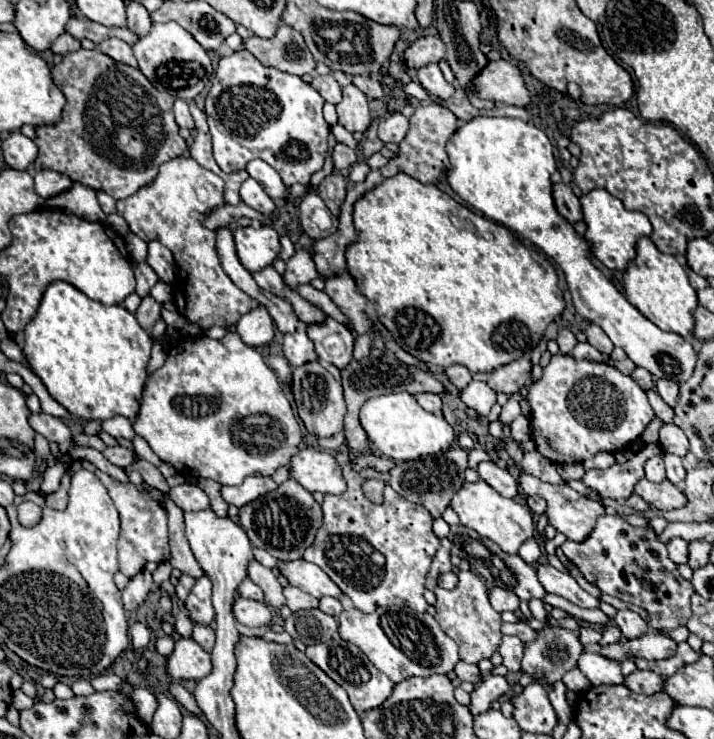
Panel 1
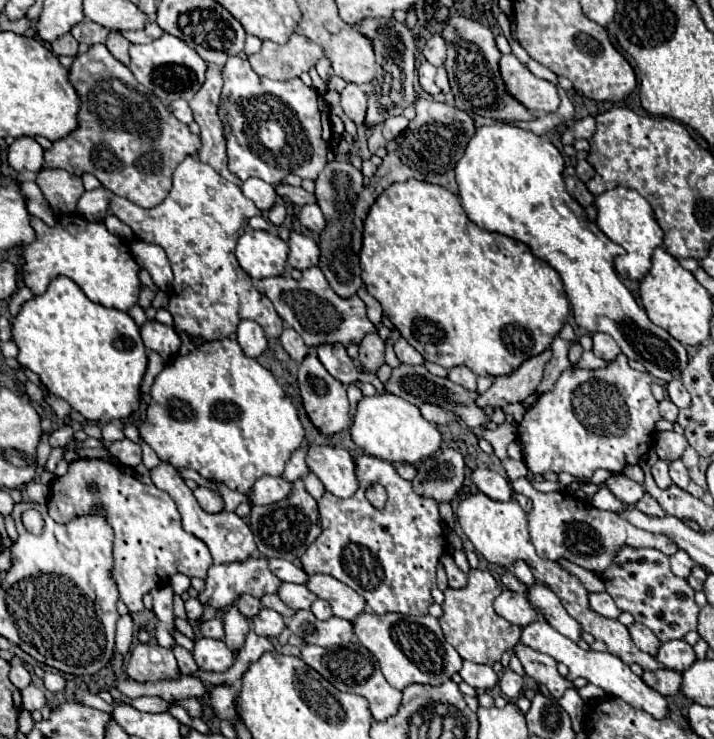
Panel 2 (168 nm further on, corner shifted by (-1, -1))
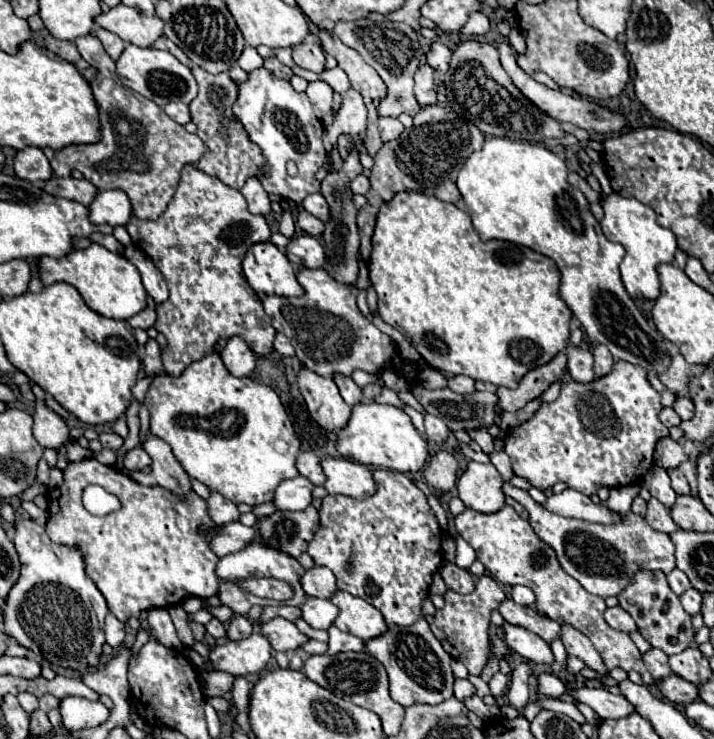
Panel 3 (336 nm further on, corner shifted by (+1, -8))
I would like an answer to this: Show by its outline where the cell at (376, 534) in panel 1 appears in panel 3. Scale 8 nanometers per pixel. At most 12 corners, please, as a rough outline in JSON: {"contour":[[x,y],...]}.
{"contour":[[377,469],[327,495],[309,555],[389,625],[421,615],[443,531],[421,489]]}

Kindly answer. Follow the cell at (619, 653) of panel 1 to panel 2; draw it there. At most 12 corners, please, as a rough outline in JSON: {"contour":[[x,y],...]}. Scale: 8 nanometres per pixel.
{"contour":[[685,640],[659,646],[655,658],[667,668],[683,672],[695,662]]}

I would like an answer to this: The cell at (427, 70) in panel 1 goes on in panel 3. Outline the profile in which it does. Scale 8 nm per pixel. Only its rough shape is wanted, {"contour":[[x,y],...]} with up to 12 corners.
{"contour":[[429,65],[415,73],[415,97],[421,107],[437,103]]}

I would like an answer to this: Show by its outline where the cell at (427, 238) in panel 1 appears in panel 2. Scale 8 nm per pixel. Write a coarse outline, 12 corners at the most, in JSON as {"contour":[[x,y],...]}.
{"contour":[[441,186],[371,206],[361,278],[427,360],[505,376],[569,300]]}

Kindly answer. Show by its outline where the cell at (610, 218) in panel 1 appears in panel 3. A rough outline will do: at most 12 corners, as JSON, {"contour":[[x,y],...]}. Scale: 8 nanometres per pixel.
{"contour":[[617,193],[601,227],[627,251],[621,277],[633,299],[661,293],[657,267],[673,263],[675,235],[655,211]]}

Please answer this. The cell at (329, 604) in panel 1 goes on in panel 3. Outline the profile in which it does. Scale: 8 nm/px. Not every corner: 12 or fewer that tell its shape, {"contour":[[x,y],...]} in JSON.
{"contour":[[309,597],[301,617],[315,629],[329,629],[339,609],[329,599]]}

